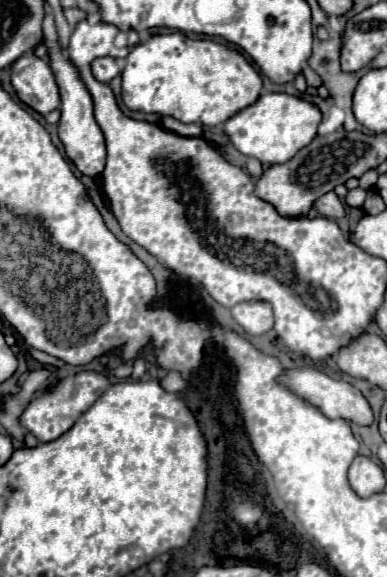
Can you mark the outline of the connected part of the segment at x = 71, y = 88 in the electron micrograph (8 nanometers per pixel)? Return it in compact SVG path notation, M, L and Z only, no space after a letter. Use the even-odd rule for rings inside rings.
M44 39L44 45L48 47L48 55L50 55L50 67L56 75L56 83L60 87L60 97L62 97L62 119L58 125L58 135L60 141L64 143L66 149L66 157L78 167L78 171L82 175L88 177L96 177L104 171L104 163L106 163L106 147L104 147L104 135L94 119L94 101L90 91L86 89L80 71L74 67L74 63L70 59L66 59L62 47L56 41L48 41Z

